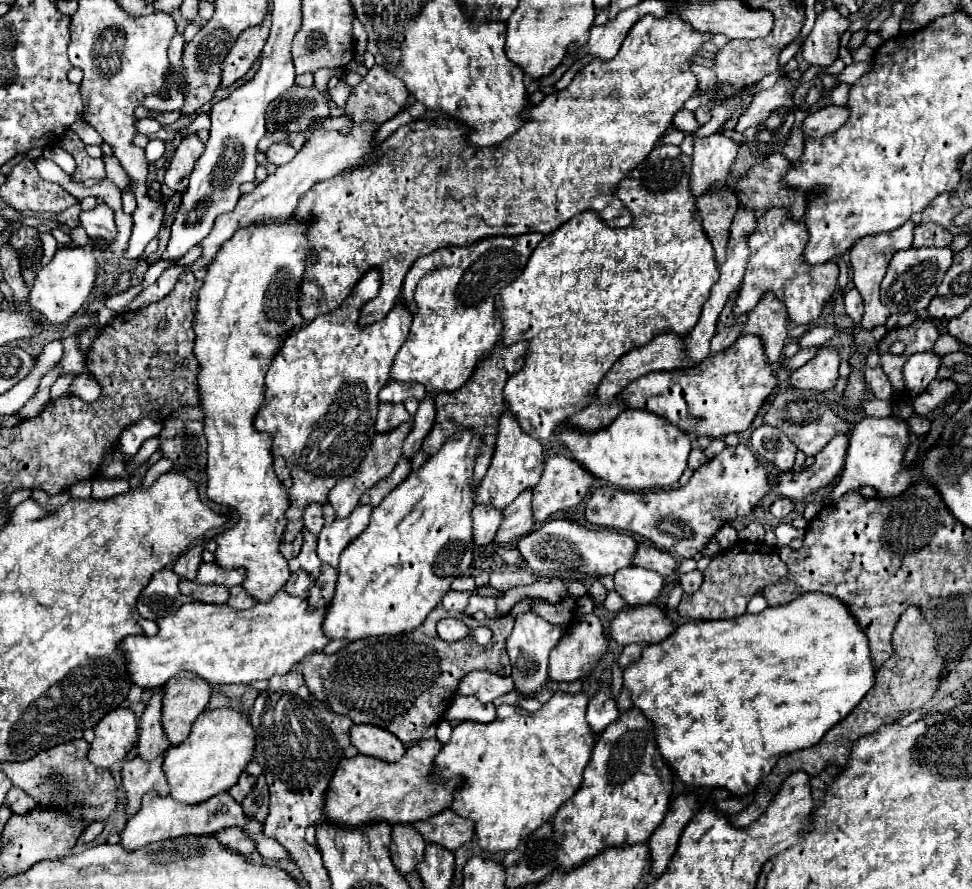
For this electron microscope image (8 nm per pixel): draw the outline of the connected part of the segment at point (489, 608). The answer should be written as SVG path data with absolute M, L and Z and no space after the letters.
M474 594L472 598L470 598L470 604L468 604L468 608L466 608L466 614L474 614L474 612L478 612L478 610L482 610L486 617L489 619L496 619L499 617L496 610L496 602L498 597L480 597L477 594Z

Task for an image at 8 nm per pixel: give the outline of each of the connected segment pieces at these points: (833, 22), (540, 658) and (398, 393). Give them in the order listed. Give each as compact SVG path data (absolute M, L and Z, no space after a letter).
M828 8L818 14L812 32L806 36L802 56L812 66L830 66L838 58L840 36L846 32L850 22L838 14L836 8Z
M534 612L516 616L514 630L508 638L506 648L512 662L512 678L516 682L516 690L520 690L524 696L530 696L534 690L538 690L548 682L548 656L550 656L550 650L558 644L558 640L564 634L566 634L566 626L548 624L542 616Z
M390 380L380 392L378 398L382 402L404 402L408 398L416 398L419 402L426 396L426 388L422 384L408 384L408 382L396 382Z

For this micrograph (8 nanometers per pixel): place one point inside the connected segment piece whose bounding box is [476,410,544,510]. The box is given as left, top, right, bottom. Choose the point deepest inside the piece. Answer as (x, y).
(518, 460)

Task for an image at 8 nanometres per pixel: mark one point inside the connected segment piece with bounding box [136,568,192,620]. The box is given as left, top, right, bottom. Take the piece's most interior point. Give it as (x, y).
(161, 596)

